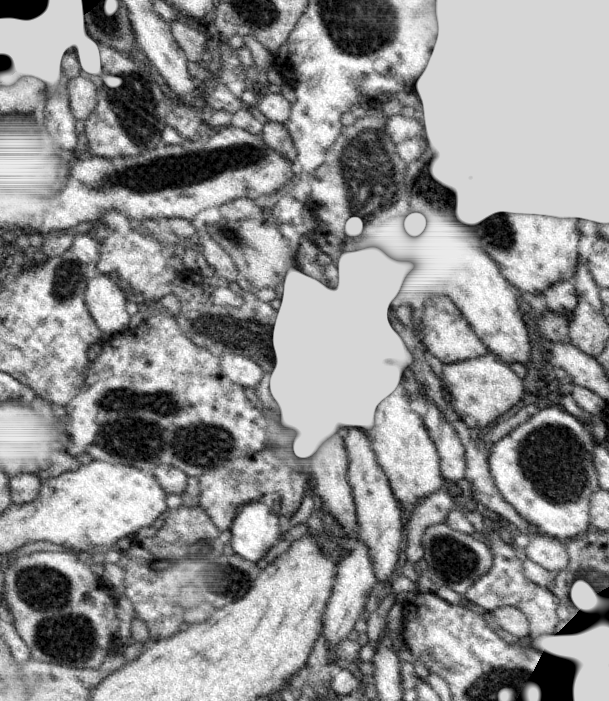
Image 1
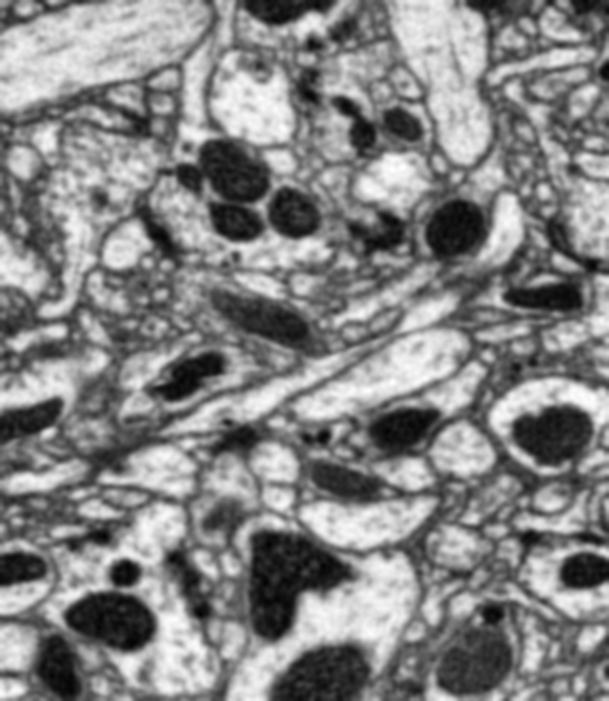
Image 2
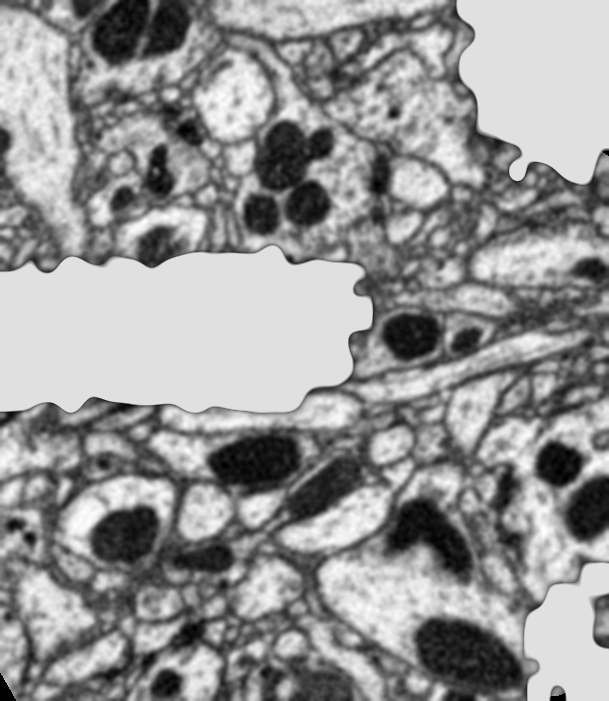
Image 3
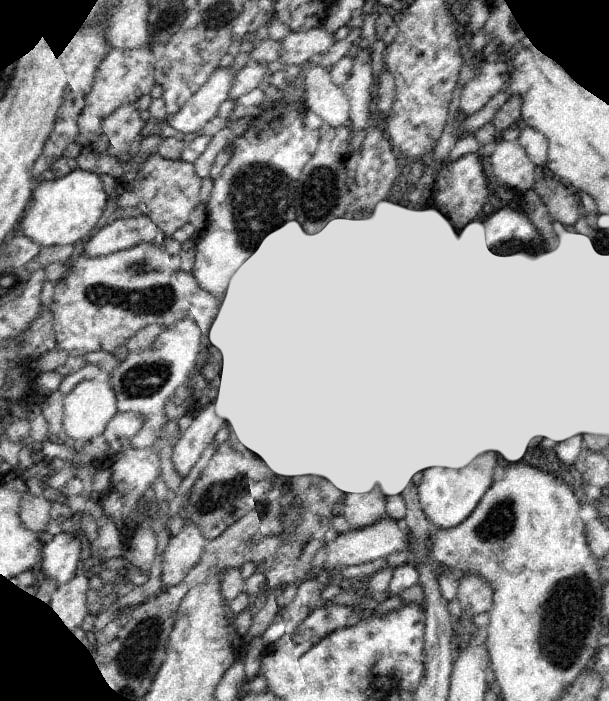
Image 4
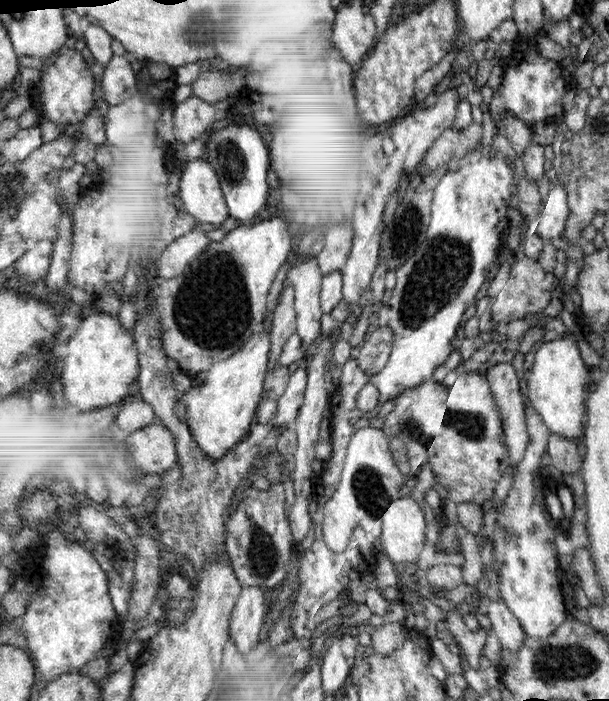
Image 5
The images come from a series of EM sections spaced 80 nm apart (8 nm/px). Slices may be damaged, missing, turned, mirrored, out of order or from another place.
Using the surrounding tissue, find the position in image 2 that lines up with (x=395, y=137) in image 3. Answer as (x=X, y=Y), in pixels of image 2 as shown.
(x=120, y=196)

